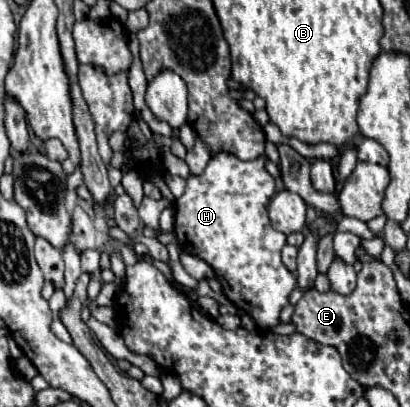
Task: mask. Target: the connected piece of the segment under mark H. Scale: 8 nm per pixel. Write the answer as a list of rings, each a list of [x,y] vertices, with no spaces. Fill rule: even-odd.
[[[223,149],[217,151],[201,175],[191,175],[187,179],[185,193],[177,199],[173,233],[177,235],[179,247],[183,251],[205,259],[213,267],[225,297],[235,307],[249,313],[259,327],[269,329],[279,323],[279,311],[287,305],[287,297],[297,287],[297,283],[295,283],[295,275],[281,261],[285,235],[275,231],[269,223],[267,203],[275,193],[275,179],[267,173],[265,163],[267,163],[267,155],[261,155],[253,161],[241,161],[229,151]]]

